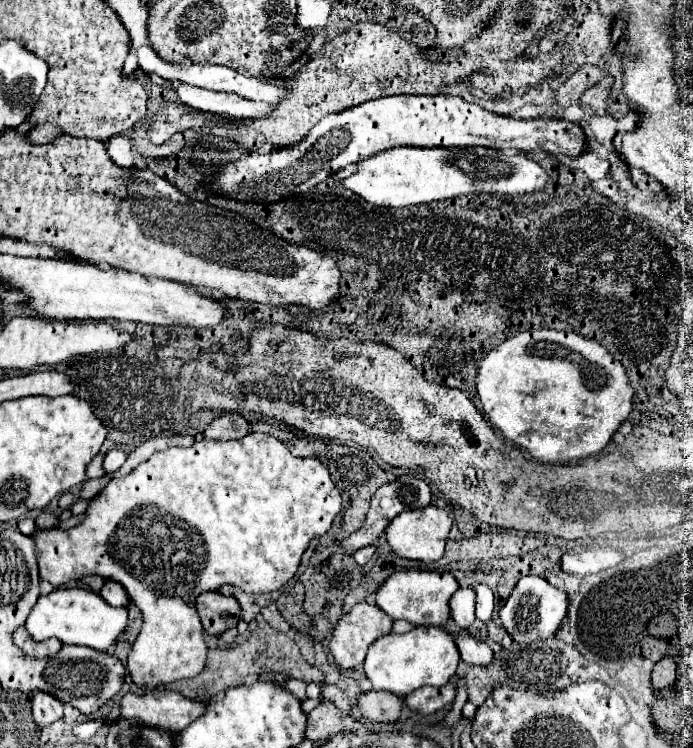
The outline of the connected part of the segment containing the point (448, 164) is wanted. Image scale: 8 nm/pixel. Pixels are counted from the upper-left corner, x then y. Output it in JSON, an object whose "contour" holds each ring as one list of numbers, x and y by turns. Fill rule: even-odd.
{"contour":[[476,146,476,148,392,148,388,152,380,152,360,162,358,172,348,176,344,180,344,186,374,206,408,208,414,204,446,200,446,198,456,198,456,196,472,196,472,194,526,196,526,194,540,192,546,182,548,182,546,170,534,160,530,160,528,156]]}

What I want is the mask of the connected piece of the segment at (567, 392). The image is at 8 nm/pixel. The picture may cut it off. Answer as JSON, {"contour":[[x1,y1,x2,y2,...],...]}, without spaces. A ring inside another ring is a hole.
{"contour":[[518,332,482,360,478,376,478,396,492,426,498,428,508,442,526,450,532,460,542,464,568,464,570,460,584,460,600,454,632,412,634,388,626,368,602,344,574,332]]}

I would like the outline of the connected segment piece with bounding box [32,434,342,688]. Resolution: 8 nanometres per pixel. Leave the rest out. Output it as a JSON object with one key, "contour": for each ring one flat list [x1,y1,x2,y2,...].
{"contour":[[248,434,240,440,230,440,230,442,212,442,212,440,200,440,194,442,194,446,190,448,168,448,162,452,156,452,152,458,148,458,146,462,142,462,136,470,132,470,128,476,118,478,108,482,108,486,90,502,88,510,86,510,86,518,68,530,60,530,60,528,50,528,50,530,40,530,36,532,34,544,36,544,36,554,38,554,38,568,40,568,40,578,50,582,54,588,62,588,62,584,70,582,70,580,82,580,84,576,102,576,104,580,114,580,118,584,122,584,128,592,128,596,132,598,132,602,140,608,140,612,144,614,144,622,142,622,142,630,136,636,130,656,128,656,128,670,132,680,142,686,142,688,156,688,156,686,164,686,164,684,172,684,176,680,184,680,184,678,192,678,196,676,206,662,206,644,204,644,204,632,202,632,202,624,198,618,198,612,194,608,194,600,196,596,200,596,202,592,208,590,218,590,222,584,234,584,244,592,272,592,278,590,280,586,284,586,294,572,298,570,302,552,306,550,310,538,314,536,322,536,324,532,328,532,328,528,332,526,334,516,340,512,340,492,334,486,334,482,330,480,330,472,326,466,322,466,320,460,316,458,296,458,290,454,290,450,278,442,274,436,268,434]]}

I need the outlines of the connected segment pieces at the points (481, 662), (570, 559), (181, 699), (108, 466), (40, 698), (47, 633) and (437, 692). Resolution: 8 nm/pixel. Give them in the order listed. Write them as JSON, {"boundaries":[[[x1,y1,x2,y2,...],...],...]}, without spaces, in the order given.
{"boundaries":[[[468,634,464,636,454,636,456,644,458,644,458,650,460,650,460,658,462,662,470,664,470,666,480,666,480,668,486,668,492,664,494,660,494,652,492,648,480,640,480,638,472,638]],[[608,548,584,550,580,554,564,554,560,558,560,568,572,576,588,576,612,568,622,560,624,556,616,550,608,550]],[[144,690,142,694,128,692,120,700,118,718,140,720,146,726,156,726,168,732,180,732,208,708,208,702,190,700,174,690]],[[110,450,110,452,104,456,102,466,104,466,104,472,106,472,106,474,114,474,124,462,126,462,126,454,124,454,124,452,120,452,120,450]],[[36,692,34,700,32,700,32,714,34,714,34,720,38,726,46,726,46,724,52,724,62,718,64,704,60,700,56,700,54,696,50,696,48,692]],[[74,588,54,590,48,596,40,596,30,616,26,618,24,628,36,642,58,638,62,644,78,644,94,650,106,650,126,628,126,618,128,618,126,608,114,608,106,604,100,594,88,588]],[[446,684,444,688,418,688,416,692,408,694,404,698,404,704,410,712,414,714,434,714,438,710,442,710,444,706,448,706,450,702,454,702,456,696,456,688,454,684]]]}

